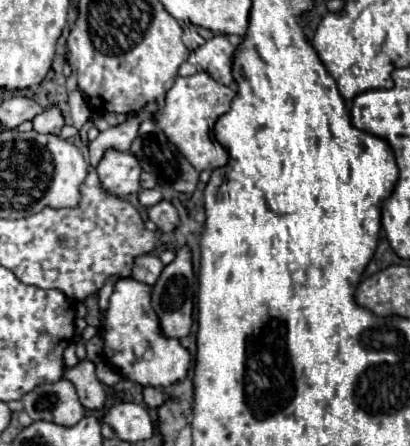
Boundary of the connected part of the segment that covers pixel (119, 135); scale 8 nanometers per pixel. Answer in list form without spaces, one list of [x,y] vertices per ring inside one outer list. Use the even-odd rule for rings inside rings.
[[[148,103],[140,113],[128,115],[126,123],[106,129],[94,141],[90,141],[90,165],[98,165],[98,161],[102,159],[102,155],[104,155],[104,151],[108,147],[114,147],[118,151],[128,151],[130,149],[130,143],[136,139],[140,121],[146,119],[146,117],[152,117],[152,113],[156,109],[158,109],[156,103]]]

